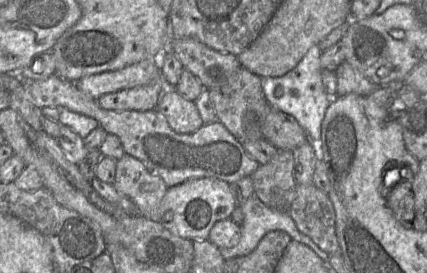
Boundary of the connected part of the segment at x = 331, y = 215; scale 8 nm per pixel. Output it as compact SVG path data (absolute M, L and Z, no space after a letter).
M313 183L297 185L289 214L299 231L310 237L327 254L341 252L336 236L335 211L328 193Z

